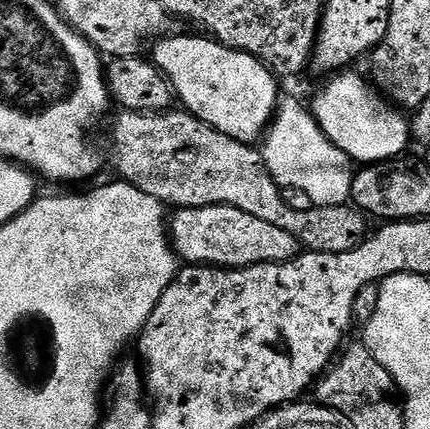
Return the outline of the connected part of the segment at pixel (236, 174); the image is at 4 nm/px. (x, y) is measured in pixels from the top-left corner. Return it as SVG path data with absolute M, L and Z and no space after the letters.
M171 109L168 111L159 111L157 115L149 115L146 111L123 111L117 112L118 116L114 119L114 124L110 127L110 147L114 150L114 167L119 171L118 175L127 183L131 183L136 189L140 189L143 193L148 193L151 197L165 204L170 209L181 209L184 207L215 207L216 205L224 205L225 207L235 207L236 209L244 209L244 213L252 213L252 217L261 217L263 221L268 221L271 225L276 225L280 229L288 229L288 233L292 233L292 237L296 237L299 245L306 251L315 251L316 253L348 253L348 249L358 247L363 239L367 238L366 231L367 216L359 211L353 205L345 207L316 207L308 209L308 213L300 213L297 209L292 209L292 205L288 205L282 196L282 188L278 182L270 176L270 171L266 167L265 161L262 159L261 150L257 146L241 143L232 137L228 137L224 133L220 133L215 127L209 127L204 121L200 121L196 116L187 113L182 109Z

